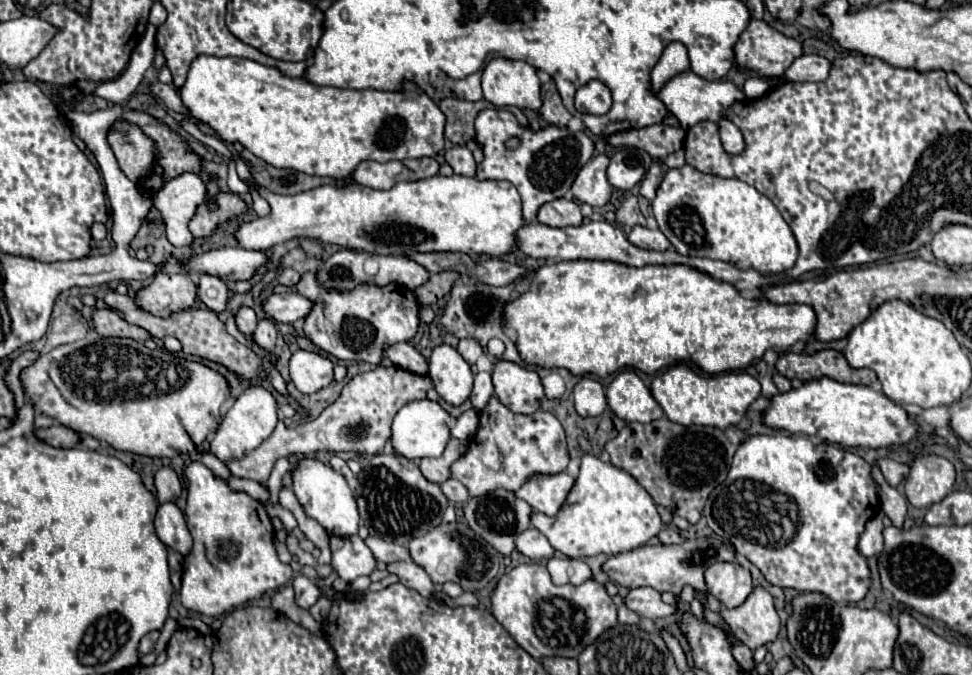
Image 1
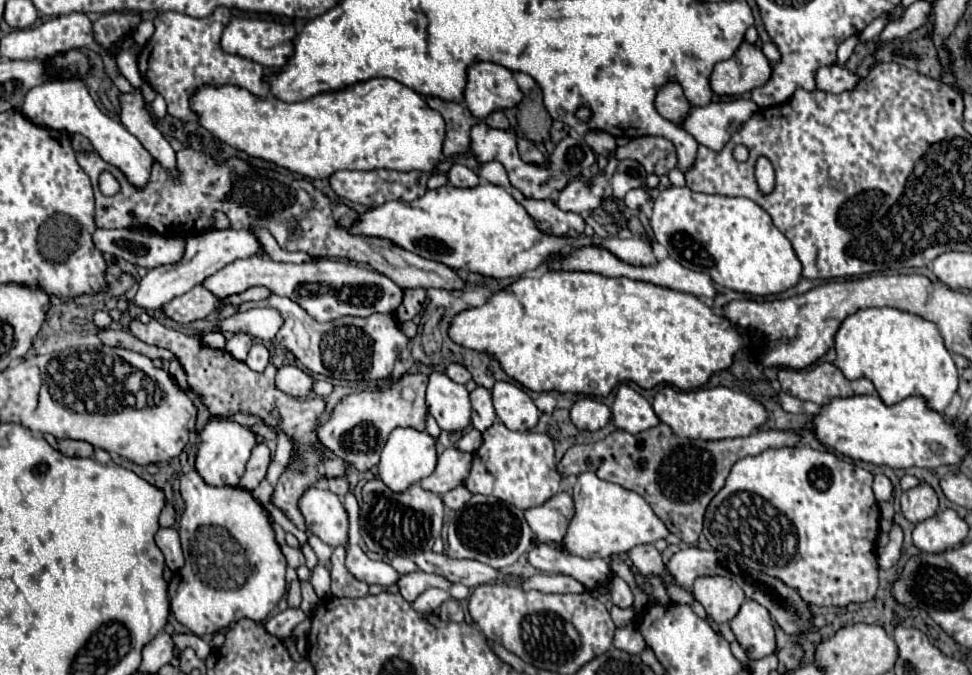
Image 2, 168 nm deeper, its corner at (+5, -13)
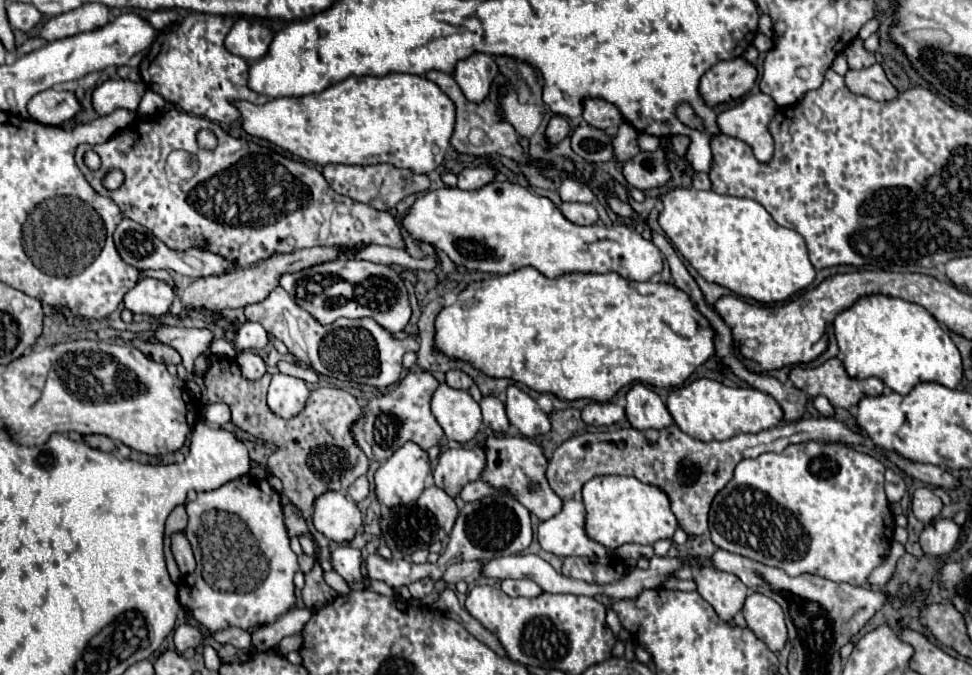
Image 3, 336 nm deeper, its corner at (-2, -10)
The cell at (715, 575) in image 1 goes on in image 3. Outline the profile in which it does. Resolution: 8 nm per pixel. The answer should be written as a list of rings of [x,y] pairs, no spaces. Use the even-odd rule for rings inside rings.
[[[703,566],[693,578],[697,582],[697,592],[715,608],[721,620],[731,620],[743,608],[749,588],[737,576]]]

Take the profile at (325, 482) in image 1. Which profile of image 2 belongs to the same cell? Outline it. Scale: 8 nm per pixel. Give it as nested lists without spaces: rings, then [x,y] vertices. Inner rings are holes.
[[[310,487],[300,499],[306,527],[330,547],[348,543],[348,513],[338,495],[328,489]]]

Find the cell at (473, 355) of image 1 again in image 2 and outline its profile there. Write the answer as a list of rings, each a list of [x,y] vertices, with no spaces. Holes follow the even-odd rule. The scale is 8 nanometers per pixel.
[[[452,363],[452,365],[446,369],[446,375],[448,375],[454,383],[460,383],[460,385],[466,385],[466,383],[472,379],[470,371],[468,371],[464,365],[458,365],[458,363]]]

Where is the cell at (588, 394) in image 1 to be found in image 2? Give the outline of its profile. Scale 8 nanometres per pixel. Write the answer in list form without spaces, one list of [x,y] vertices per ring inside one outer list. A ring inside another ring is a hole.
[[[590,397],[578,399],[572,405],[570,415],[572,415],[572,423],[578,429],[586,429],[586,431],[598,431],[610,421],[610,409],[602,401]]]

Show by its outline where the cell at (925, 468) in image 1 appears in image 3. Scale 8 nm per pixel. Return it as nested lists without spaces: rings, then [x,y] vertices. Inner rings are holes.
[[[917,488],[913,492],[913,500],[911,500],[911,510],[915,514],[917,520],[921,520],[923,524],[929,524],[933,522],[939,514],[941,514],[941,508],[943,508],[943,502],[939,496],[935,496],[929,488]]]

